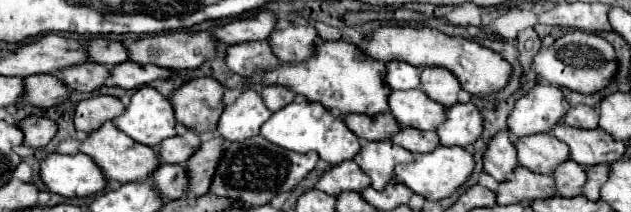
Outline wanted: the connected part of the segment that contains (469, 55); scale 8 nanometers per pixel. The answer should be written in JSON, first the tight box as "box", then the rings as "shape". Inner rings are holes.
{"box":[359,26,511,98],"shape":[[[381,26],[373,32],[373,36],[367,36],[359,50],[369,54],[371,58],[377,58],[381,62],[391,60],[403,60],[413,66],[443,66],[449,68],[461,82],[461,88],[467,90],[471,96],[487,98],[497,92],[501,92],[509,78],[511,78],[511,64],[501,58],[497,52],[479,46],[473,40],[447,36],[433,28],[409,28],[409,26]]]}

